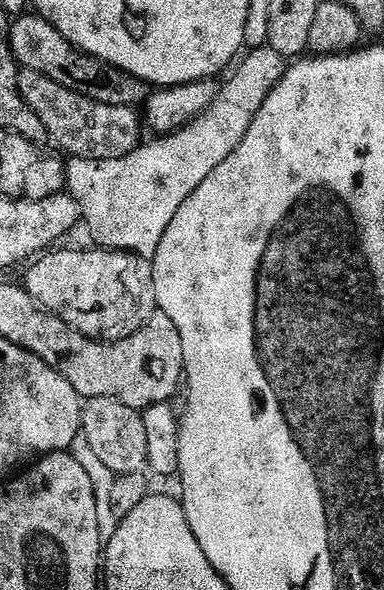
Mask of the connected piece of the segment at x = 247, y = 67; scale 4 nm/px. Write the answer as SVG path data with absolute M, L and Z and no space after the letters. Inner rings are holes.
M263 48L264 50L247 51L248 59L244 63L241 61L239 65L231 71L232 79L225 86L219 87L216 99L212 101L211 106L186 126L181 126L178 130L173 130L171 134L153 137L153 142L145 141L136 147L134 152L130 152L126 156L118 160L86 160L85 158L72 158L70 165L66 170L66 190L70 195L75 209L78 211L79 217L82 219L82 226L88 229L88 234L93 238L97 247L105 250L123 250L133 256L141 254L144 260L151 260L156 255L158 244L162 240L162 236L166 232L166 228L170 224L170 220L174 220L174 216L178 212L178 208L182 208L182 204L193 192L198 188L198 184L202 184L202 180L206 180L206 176L210 176L210 172L214 172L214 168L218 168L218 164L222 164L226 160L226 156L230 156L238 148L238 144L246 136L246 132L250 128L250 124L254 120L254 116L262 108L262 104L270 96L270 92L280 83L280 79L286 73L286 60L278 52L274 52L271 48Z

